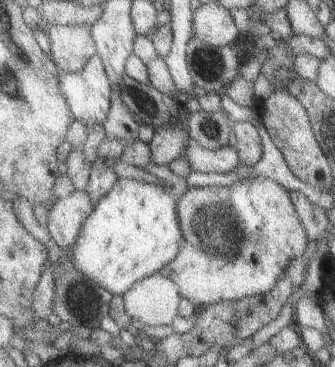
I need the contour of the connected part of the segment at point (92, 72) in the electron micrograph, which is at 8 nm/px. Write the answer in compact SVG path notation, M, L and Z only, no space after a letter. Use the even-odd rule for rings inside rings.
M97 54L86 63L81 71L61 72L58 77L58 85L60 85L60 93L66 99L75 121L88 127L88 125L96 125L96 123L104 125L108 120L109 112L112 109L113 85L109 81L109 75L106 74L102 59Z

